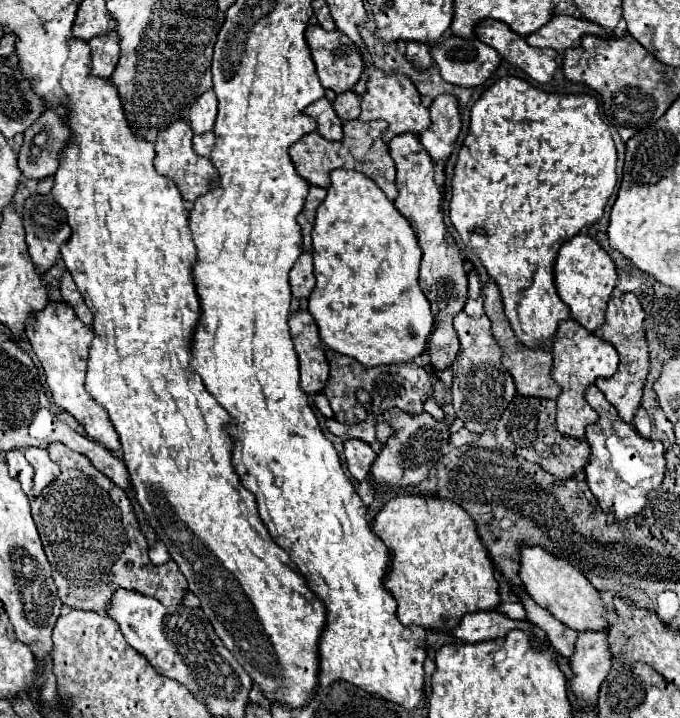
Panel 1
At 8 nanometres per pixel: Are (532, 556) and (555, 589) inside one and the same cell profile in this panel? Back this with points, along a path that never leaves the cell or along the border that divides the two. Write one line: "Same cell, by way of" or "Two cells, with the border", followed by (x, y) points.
Same cell, by way of (544, 572)

